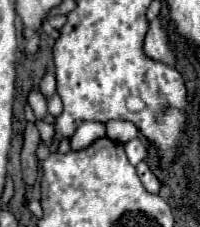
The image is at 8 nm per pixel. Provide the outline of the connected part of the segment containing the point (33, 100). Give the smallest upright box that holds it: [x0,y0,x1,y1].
[29,90,47,118]

